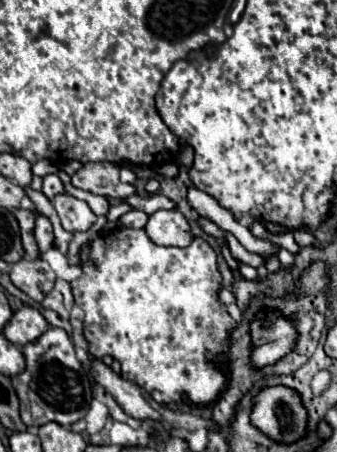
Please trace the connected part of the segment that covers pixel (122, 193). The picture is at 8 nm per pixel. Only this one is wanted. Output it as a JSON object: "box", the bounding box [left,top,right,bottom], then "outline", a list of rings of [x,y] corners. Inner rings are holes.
{"box":[72,163,136,201],"outline":[[[86,163],[80,171],[72,175],[72,185],[94,195],[114,197],[120,201],[126,201],[130,195],[136,195],[134,185],[126,185],[120,181],[114,163]]]}

